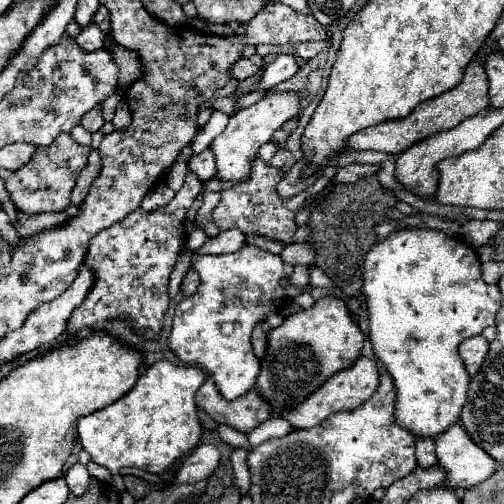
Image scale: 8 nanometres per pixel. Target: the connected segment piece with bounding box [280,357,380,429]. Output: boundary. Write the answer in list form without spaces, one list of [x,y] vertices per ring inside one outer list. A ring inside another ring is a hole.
[[[360,357],[350,369],[344,369],[344,371],[332,375],[328,381],[324,381],[324,385],[316,393],[310,393],[300,405],[296,405],[296,409],[288,409],[288,413],[280,413],[280,417],[286,419],[294,429],[316,427],[332,413],[338,413],[342,409],[356,409],[358,405],[362,405],[376,391],[378,377],[380,375],[378,375],[376,363],[366,357]]]

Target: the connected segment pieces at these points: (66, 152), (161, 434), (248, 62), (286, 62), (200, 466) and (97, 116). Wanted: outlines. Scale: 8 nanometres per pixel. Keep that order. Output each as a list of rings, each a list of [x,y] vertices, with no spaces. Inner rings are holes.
[[[60,133],[56,141],[48,149],[36,149],[34,157],[18,171],[14,171],[6,181],[6,191],[10,193],[12,203],[18,211],[26,215],[36,215],[44,211],[60,213],[70,205],[70,193],[76,185],[80,171],[88,163],[90,147],[78,145],[70,133]]]
[[[166,359],[146,367],[136,385],[112,405],[78,419],[78,439],[92,461],[118,475],[124,467],[164,473],[200,441],[200,421],[194,395],[204,383],[200,367],[182,367]]]
[[[252,55],[252,57],[242,57],[234,67],[232,67],[232,77],[236,79],[248,79],[264,69],[264,57]]]
[[[278,55],[272,63],[266,65],[264,77],[270,85],[278,85],[290,77],[294,77],[300,71],[300,65],[296,63],[294,55]]]
[[[214,445],[196,447],[176,473],[176,483],[196,483],[206,479],[220,463],[220,451]]]
[[[99,103],[82,117],[82,126],[88,131],[98,131],[105,123],[101,113],[101,104]]]

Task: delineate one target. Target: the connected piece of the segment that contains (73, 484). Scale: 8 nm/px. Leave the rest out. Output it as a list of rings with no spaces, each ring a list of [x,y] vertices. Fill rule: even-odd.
[[[76,463],[68,473],[66,473],[66,485],[70,489],[70,493],[74,497],[82,497],[88,489],[90,489],[90,483],[92,483],[92,477],[88,473],[88,469],[80,463]]]

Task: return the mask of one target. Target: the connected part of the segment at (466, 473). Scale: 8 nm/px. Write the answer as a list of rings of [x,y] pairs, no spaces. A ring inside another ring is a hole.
[[[460,423],[436,437],[438,467],[446,471],[448,489],[470,489],[496,471],[496,461],[476,447]]]

